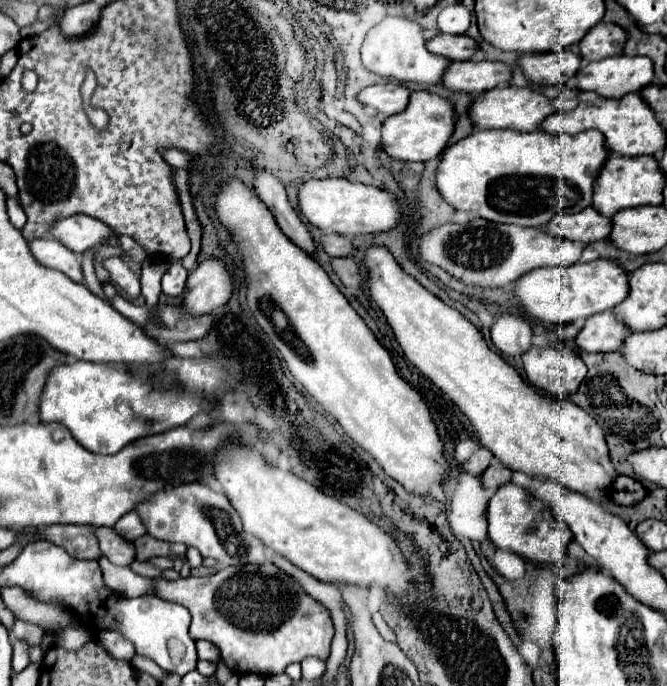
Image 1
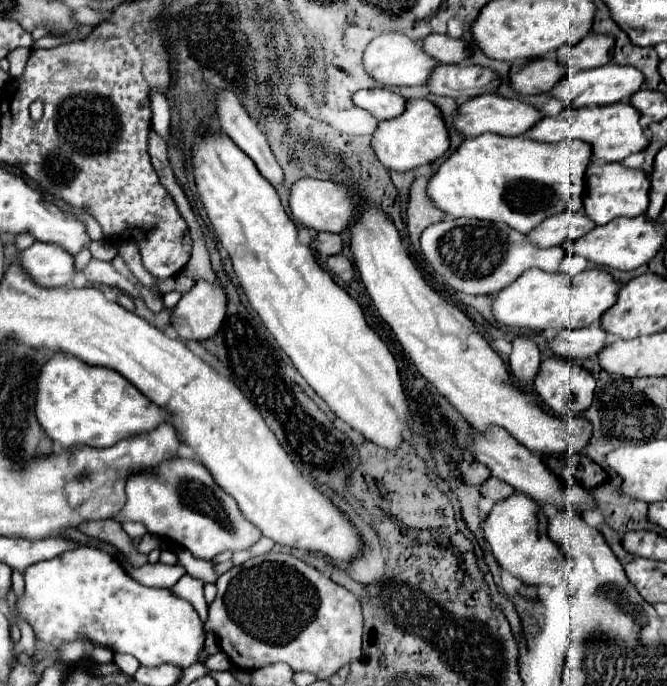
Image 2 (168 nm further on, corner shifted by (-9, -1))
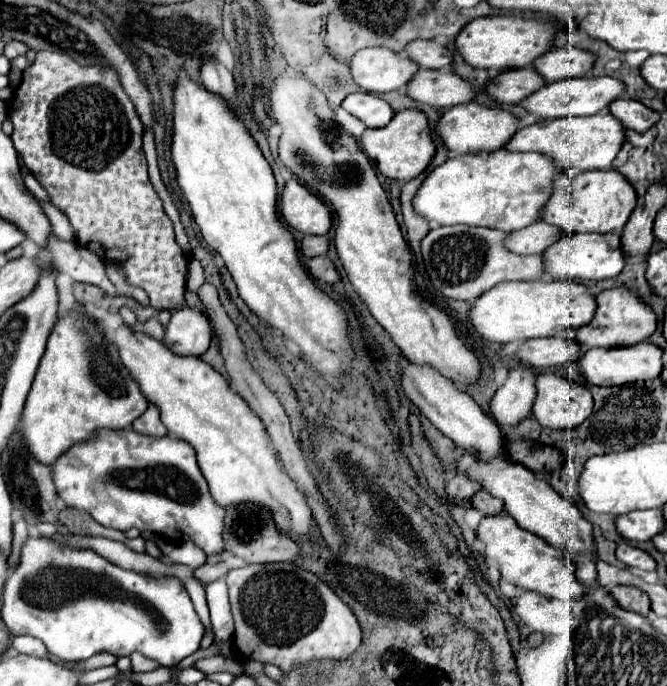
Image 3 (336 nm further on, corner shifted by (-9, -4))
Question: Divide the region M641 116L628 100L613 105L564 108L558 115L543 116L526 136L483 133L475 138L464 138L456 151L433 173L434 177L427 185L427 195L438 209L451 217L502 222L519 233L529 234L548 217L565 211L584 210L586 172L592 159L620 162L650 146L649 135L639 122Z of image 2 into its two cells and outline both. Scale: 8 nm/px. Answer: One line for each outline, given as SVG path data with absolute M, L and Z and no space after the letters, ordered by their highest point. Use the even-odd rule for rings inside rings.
M630 100L613 105L595 105L592 107L564 108L558 115L543 116L543 119L534 125L526 136L534 141L544 143L559 143L566 139L579 139L591 143L593 148L592 159L600 162L620 162L633 155L644 152L651 141L646 129L639 122L642 114L631 105Z
M483 133L475 138L464 138L456 151L443 160L427 185L427 195L438 209L451 217L502 222L519 233L529 234L548 217L565 211L584 210L586 172L592 154L591 143L579 139L544 143L534 141L529 136L507 137Z

